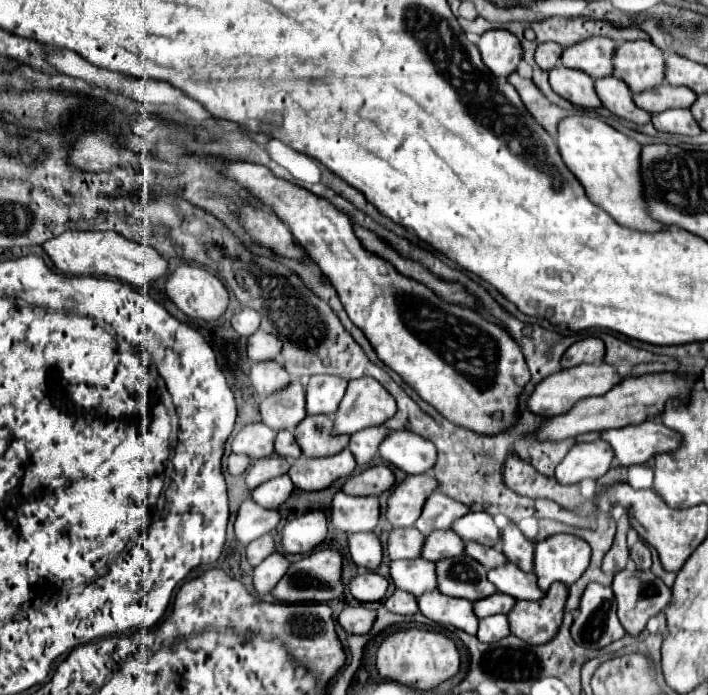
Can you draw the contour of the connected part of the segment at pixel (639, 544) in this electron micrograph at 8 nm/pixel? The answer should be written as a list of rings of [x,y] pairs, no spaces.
[[[637,540],[631,548],[631,558],[635,560],[635,566],[639,570],[649,570],[651,568],[651,550],[643,540]]]

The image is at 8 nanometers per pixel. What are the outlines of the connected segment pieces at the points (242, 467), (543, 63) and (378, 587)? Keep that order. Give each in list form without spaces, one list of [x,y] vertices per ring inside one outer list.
[[[229,454],[229,458],[227,458],[227,470],[229,470],[233,476],[243,474],[249,464],[251,464],[251,458],[247,458],[245,454]]]
[[[541,42],[535,50],[535,62],[541,70],[547,72],[559,62],[561,52],[563,52],[563,46],[559,46],[557,42]]]
[[[361,572],[355,574],[347,588],[351,592],[351,596],[359,602],[377,602],[385,596],[387,592],[387,580],[383,576],[379,576],[377,572]]]

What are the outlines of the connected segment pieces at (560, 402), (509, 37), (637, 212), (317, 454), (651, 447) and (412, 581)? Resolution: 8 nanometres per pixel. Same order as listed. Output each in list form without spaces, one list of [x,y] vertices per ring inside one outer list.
[[[607,362],[565,368],[565,370],[559,370],[559,374],[551,374],[551,378],[543,378],[543,382],[535,384],[533,394],[527,398],[527,410],[531,410],[537,416],[557,416],[557,414],[563,414],[565,410],[569,410],[581,398],[605,394],[619,380],[621,380],[619,374]]]
[[[489,30],[481,34],[477,48],[481,52],[483,64],[497,78],[507,78],[509,74],[513,74],[523,54],[519,38],[509,30]]]
[[[571,114],[565,116],[557,126],[557,148],[567,164],[567,168],[575,174],[575,178],[587,190],[591,202],[601,206],[607,214],[611,214],[619,224],[637,228],[637,230],[659,230],[663,224],[655,222],[647,216],[641,194],[639,180],[639,152],[641,144],[625,134],[617,132],[609,124],[599,118]]]
[[[307,416],[299,426],[293,430],[295,440],[299,442],[299,448],[303,456],[307,458],[321,458],[321,456],[331,456],[341,452],[349,436],[331,436],[331,416]]]
[[[645,420],[625,428],[603,430],[601,440],[609,442],[617,466],[643,464],[657,452],[671,452],[679,446],[681,436],[663,426],[659,420]]]
[[[423,558],[393,560],[391,562],[391,578],[397,588],[407,590],[415,596],[421,596],[423,592],[437,588],[435,564],[427,562]]]

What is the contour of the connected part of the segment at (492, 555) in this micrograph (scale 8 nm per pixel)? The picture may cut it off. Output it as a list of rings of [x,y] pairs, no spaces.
[[[465,542],[465,554],[471,556],[471,558],[475,558],[477,562],[481,562],[487,570],[503,566],[505,560],[507,560],[501,550],[491,548],[491,546],[483,546],[479,542]]]

